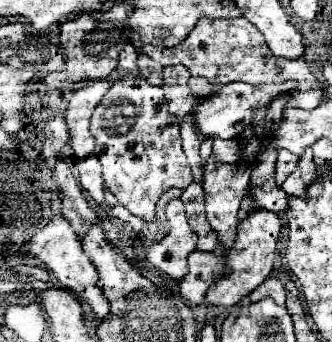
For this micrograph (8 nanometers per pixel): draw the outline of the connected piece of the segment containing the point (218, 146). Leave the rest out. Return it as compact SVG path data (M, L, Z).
M213 140L213 154L215 154L215 164L235 164L241 158L241 148L237 140Z

